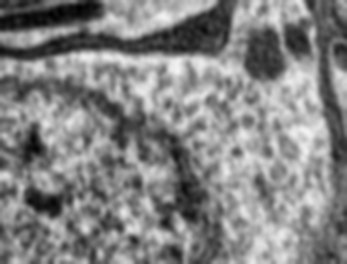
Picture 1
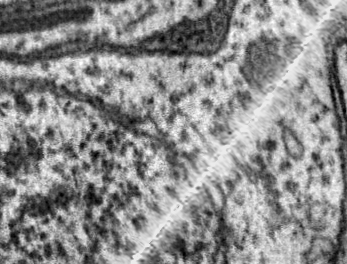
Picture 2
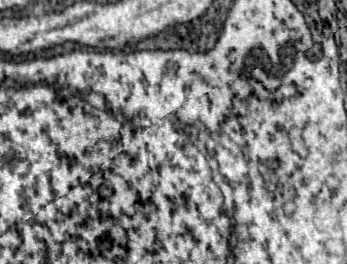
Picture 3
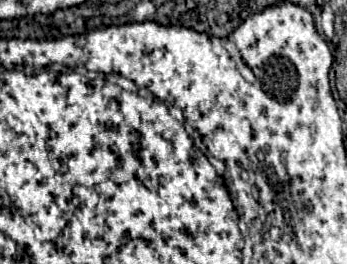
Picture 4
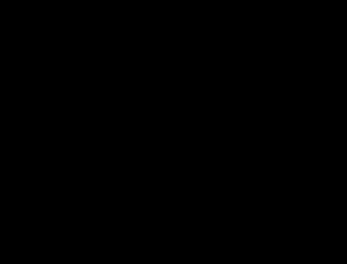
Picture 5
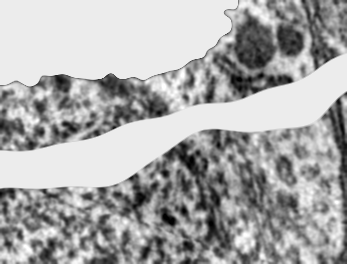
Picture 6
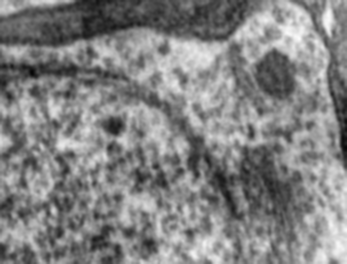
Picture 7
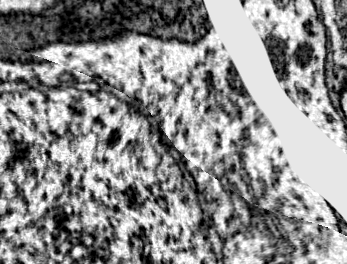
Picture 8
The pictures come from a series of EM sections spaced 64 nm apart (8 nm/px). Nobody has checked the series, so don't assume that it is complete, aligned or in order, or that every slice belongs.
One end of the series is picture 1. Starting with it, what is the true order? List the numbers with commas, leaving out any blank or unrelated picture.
1, 2, 3, 6, 8, 7, 4

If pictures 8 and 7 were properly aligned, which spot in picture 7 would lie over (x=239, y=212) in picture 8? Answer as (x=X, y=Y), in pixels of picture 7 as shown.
(x=252, y=191)

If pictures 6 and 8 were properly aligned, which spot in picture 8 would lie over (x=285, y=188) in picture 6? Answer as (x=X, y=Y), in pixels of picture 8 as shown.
(x=253, y=180)

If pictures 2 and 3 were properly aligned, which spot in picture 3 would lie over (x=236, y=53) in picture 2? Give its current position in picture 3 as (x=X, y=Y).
(x=230, y=55)

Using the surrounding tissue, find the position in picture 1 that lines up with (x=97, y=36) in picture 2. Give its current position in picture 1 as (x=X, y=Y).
(x=101, y=31)

